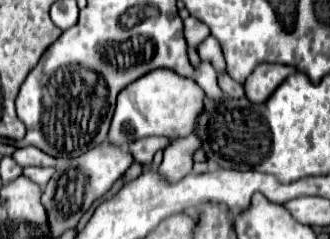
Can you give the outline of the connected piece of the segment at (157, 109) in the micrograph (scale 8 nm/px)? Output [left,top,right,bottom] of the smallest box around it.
[108,70,204,150]

